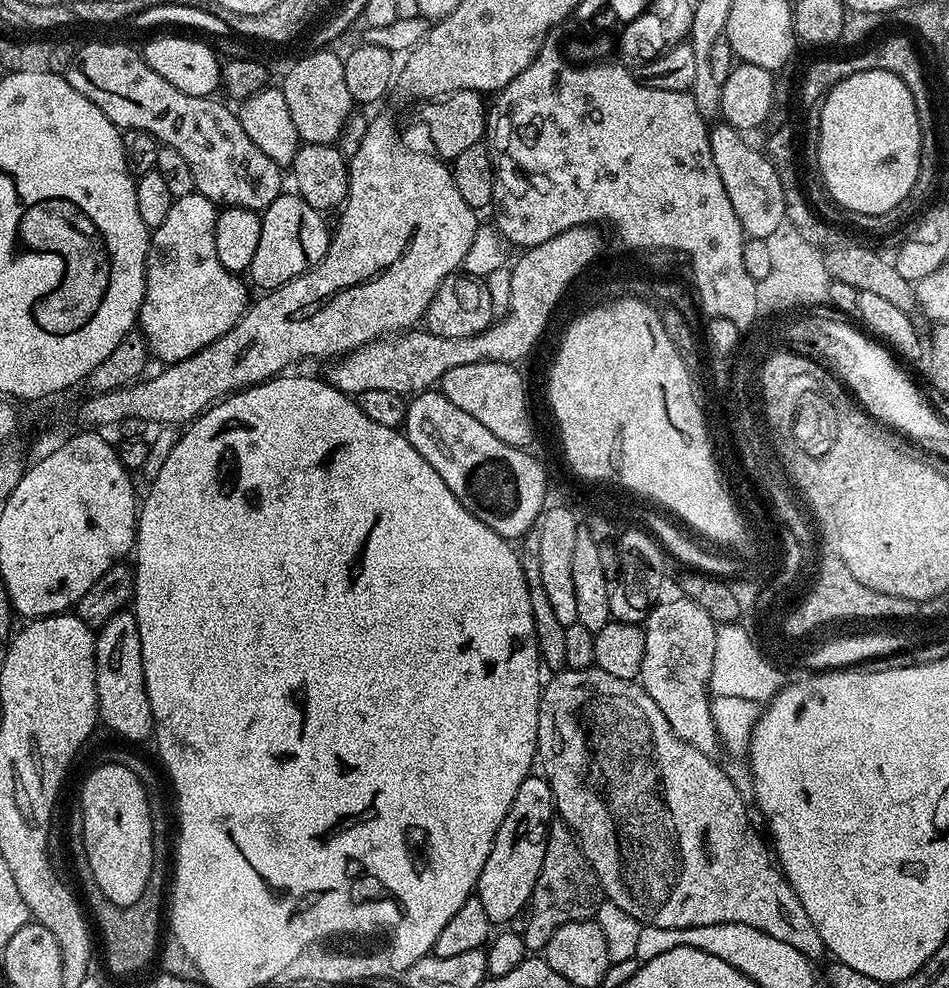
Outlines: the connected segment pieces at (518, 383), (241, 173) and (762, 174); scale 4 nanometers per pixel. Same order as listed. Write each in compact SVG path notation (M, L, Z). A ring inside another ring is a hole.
M493 360L454 366L454 370L446 370L446 374L442 374L438 388L446 398L450 398L450 402L454 402L454 406L458 406L458 410L466 410L470 418L478 418L494 438L502 438L502 442L515 448L527 449L532 440L532 420L528 417L524 380L518 369Z
M84 44L75 49L73 64L66 73L66 78L78 94L90 98L114 122L117 128L137 128L154 134L154 138L160 141L165 148L178 150L182 158L190 165L194 174L196 191L206 198L210 198L217 206L229 208L248 208L251 212L260 212L274 202L282 194L280 188L281 165L275 164L250 138L246 130L242 130L242 122L235 111L232 112L224 104L219 104L216 98L206 96L191 96L182 94L178 86L170 86L162 74L154 74L150 66L144 61L143 55L136 52L128 44Z
M725 122L715 123L709 129L709 140L714 164L718 167L719 178L726 187L727 197L730 198L730 204L734 207L740 224L744 227L745 237L753 240L768 239L768 236L774 234L778 226L783 225L784 215L787 212L783 184L779 180L775 166L764 152L760 153L754 145L748 144L748 138L739 129L731 127Z

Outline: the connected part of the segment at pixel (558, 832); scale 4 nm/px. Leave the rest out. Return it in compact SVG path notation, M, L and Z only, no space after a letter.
M556 822L549 827L546 854L542 858L542 870L538 874L538 882L532 891L530 907L527 909L528 925L522 928L527 951L540 952L550 942L554 930L558 926L566 926L570 922L593 919L602 904L600 883L586 858L582 854L580 844L572 829L563 822Z

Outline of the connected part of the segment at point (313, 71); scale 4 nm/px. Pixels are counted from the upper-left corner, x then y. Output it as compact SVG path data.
M312 52L294 61L284 76L282 91L290 118L294 118L294 130L303 143L335 145L354 115L354 101L346 86L344 61L332 52Z

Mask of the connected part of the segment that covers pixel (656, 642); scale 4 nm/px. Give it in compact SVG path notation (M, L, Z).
M683 594L677 597L677 600L661 599L642 625L648 650L642 658L638 680L646 694L658 702L658 710L666 714L666 722L670 722L674 734L690 746L712 754L718 748L718 737L712 717L709 680L718 624L697 602Z

